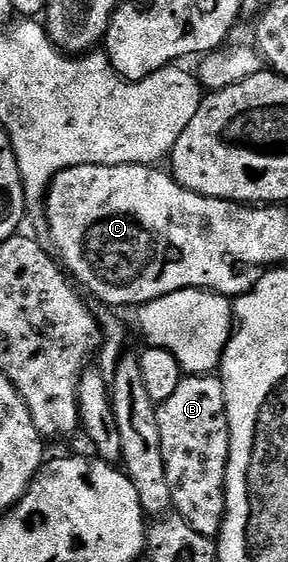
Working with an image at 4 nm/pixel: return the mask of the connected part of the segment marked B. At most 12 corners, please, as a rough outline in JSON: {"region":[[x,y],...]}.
{"region":[[192,374],[157,407],[173,509],[214,540],[230,425],[221,377]]}

